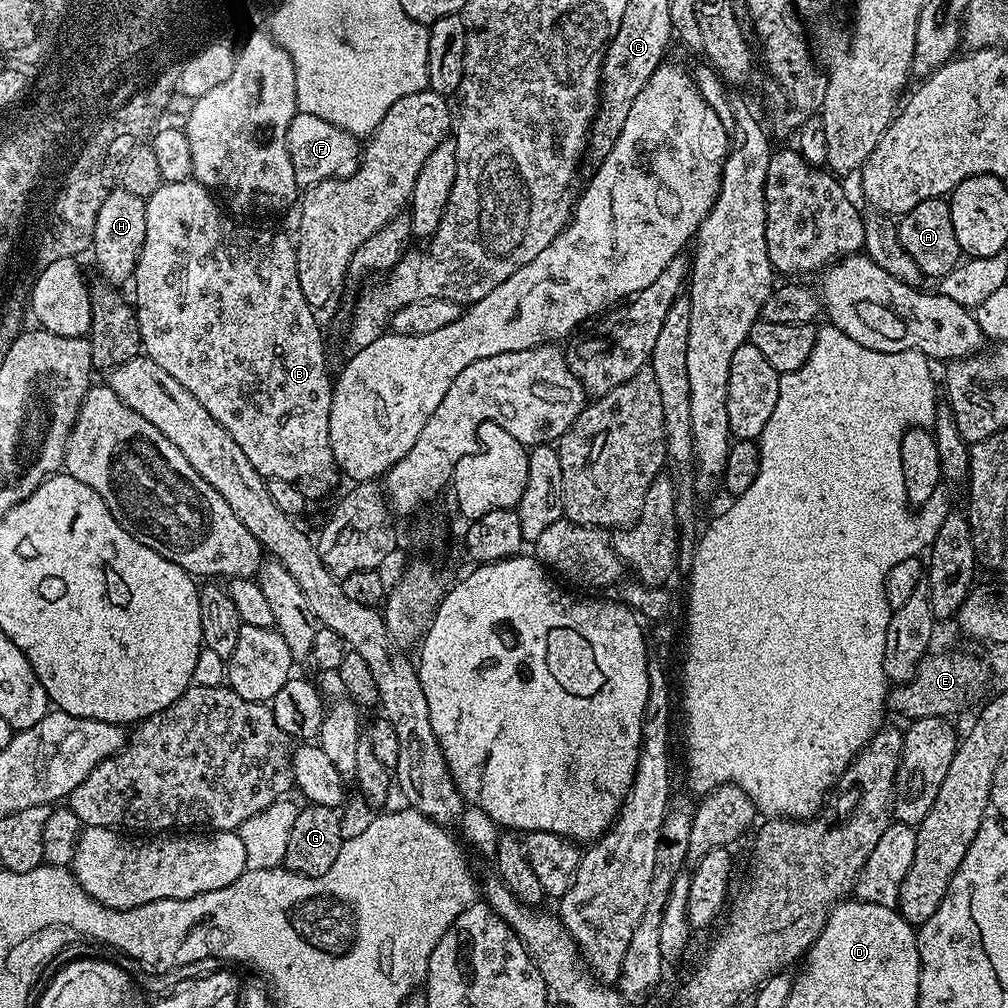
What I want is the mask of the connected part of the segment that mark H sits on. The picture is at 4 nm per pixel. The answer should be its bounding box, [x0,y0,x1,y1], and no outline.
[90,187,146,286]

